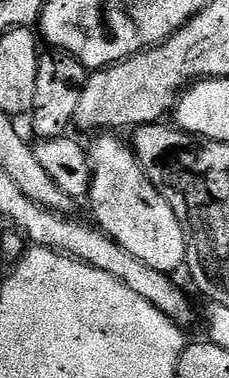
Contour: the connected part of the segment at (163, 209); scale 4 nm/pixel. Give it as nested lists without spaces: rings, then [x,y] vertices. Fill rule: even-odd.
[[[99,134],[89,144],[89,155],[91,158],[91,212],[94,223],[102,228],[107,235],[121,246],[133,258],[141,258],[145,266],[149,266],[158,272],[175,274],[175,271],[182,269],[187,262],[187,239],[183,233],[181,222],[177,214],[173,214],[173,206],[153,186],[153,182],[147,177],[147,171],[139,165],[139,159],[135,157],[132,145],[123,140],[118,140],[115,134]]]

